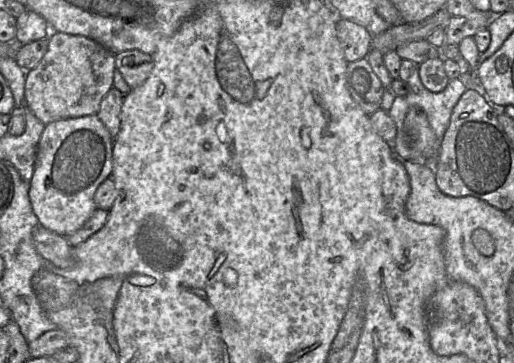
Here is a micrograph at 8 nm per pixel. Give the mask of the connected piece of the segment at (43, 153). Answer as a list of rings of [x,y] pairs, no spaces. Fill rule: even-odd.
[[[96,114],[62,119],[45,125],[29,183],[29,198],[39,225],[60,236],[71,235],[83,227],[97,208],[94,194],[98,186],[105,179],[111,178],[113,141],[114,138]]]

